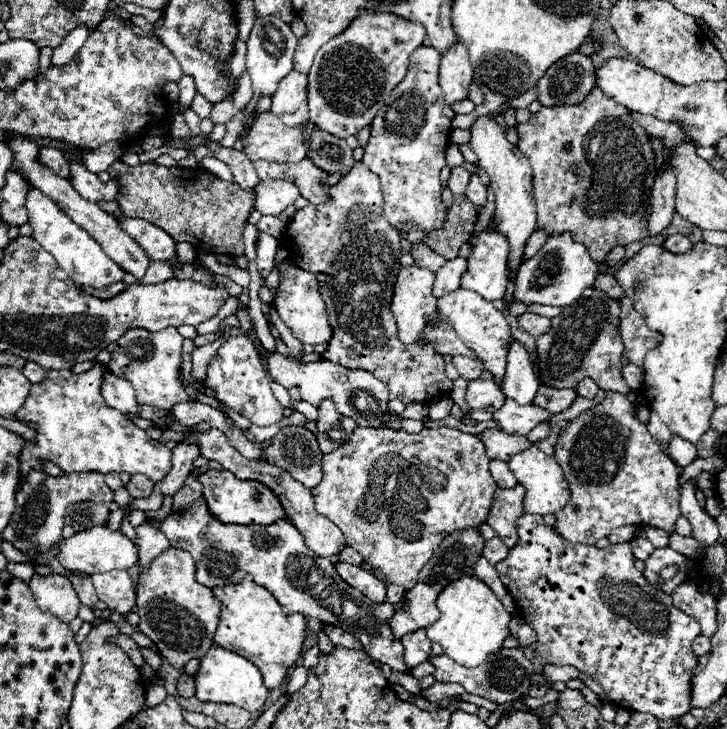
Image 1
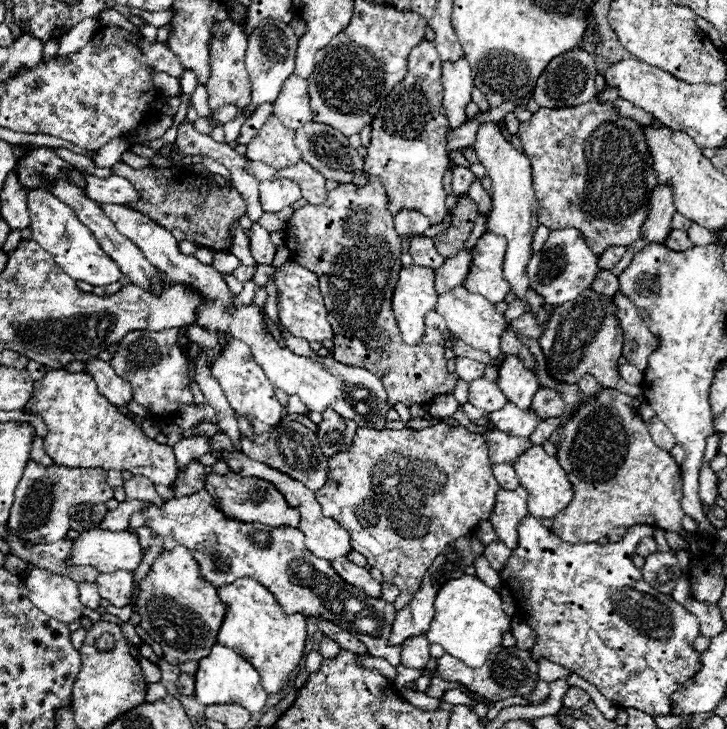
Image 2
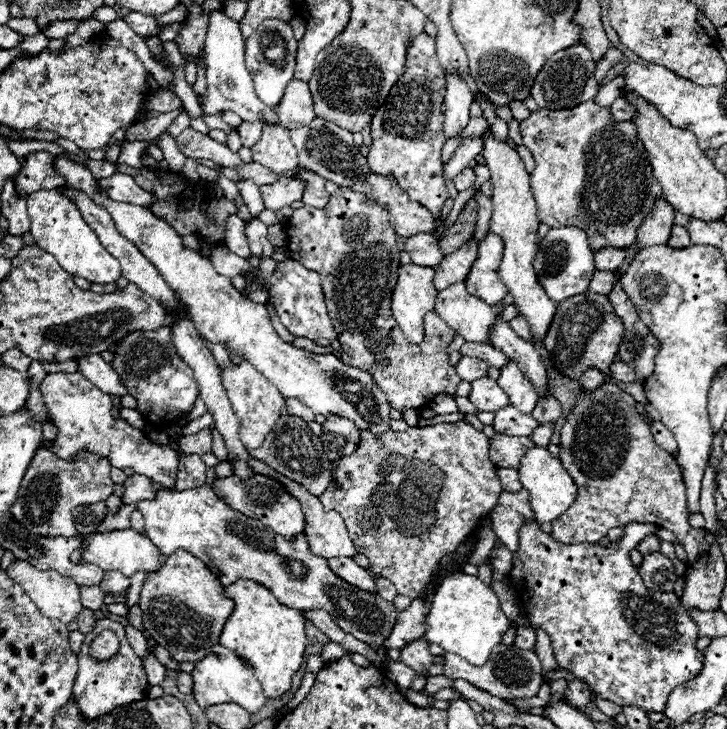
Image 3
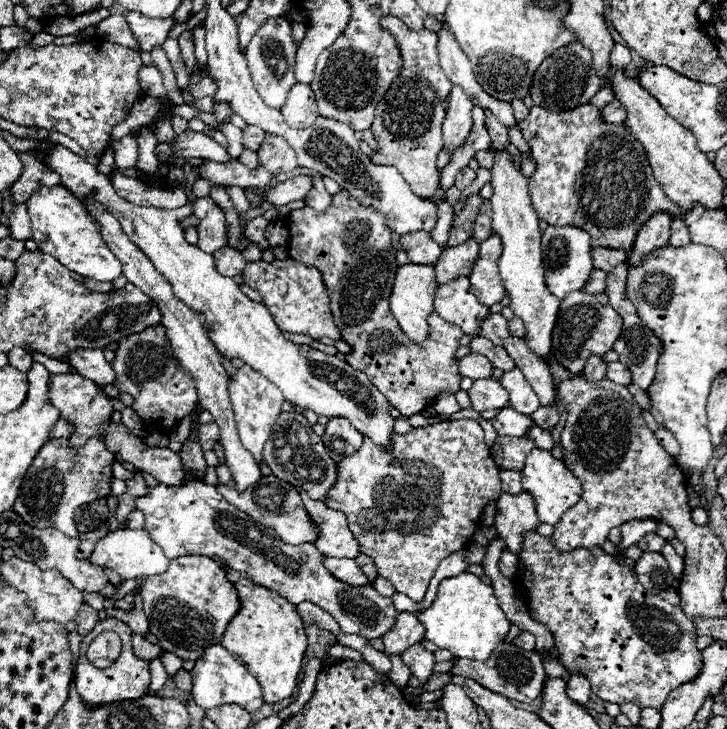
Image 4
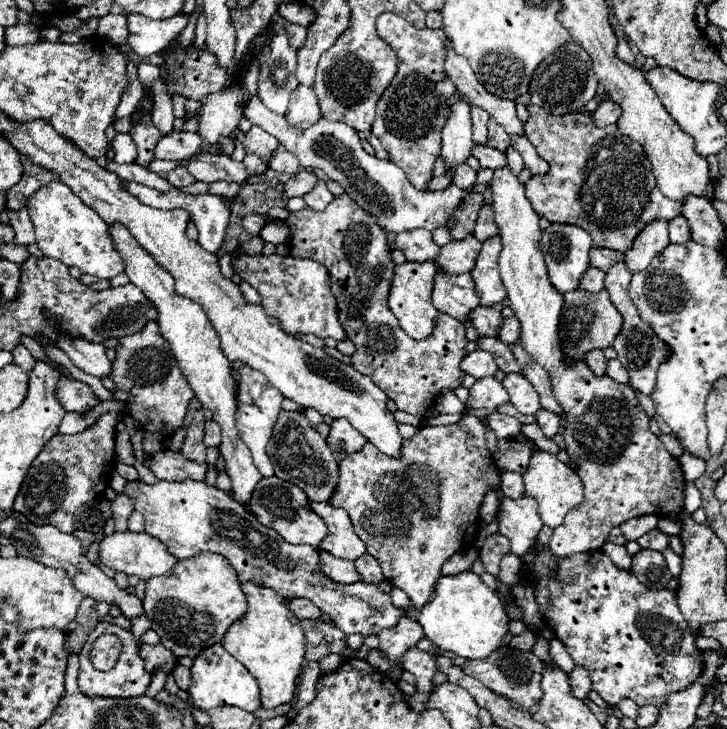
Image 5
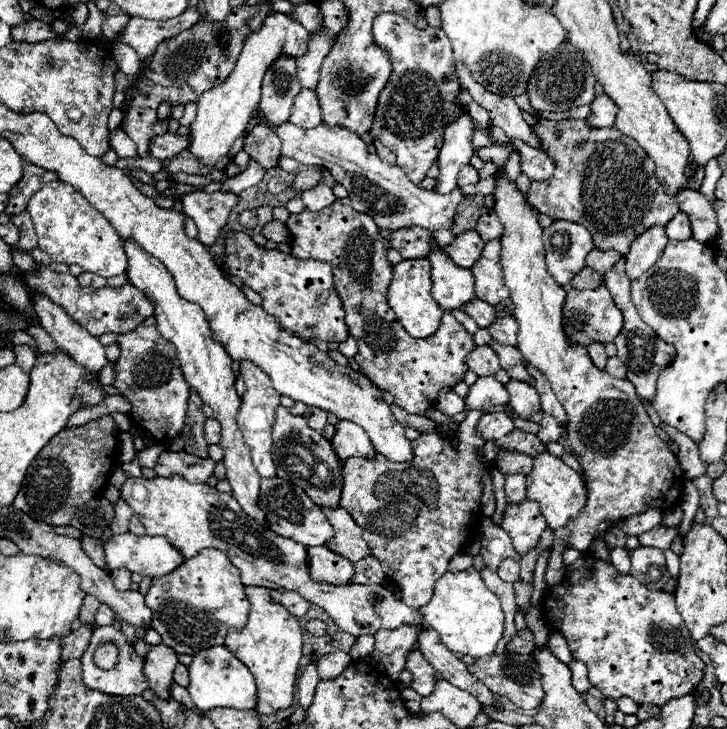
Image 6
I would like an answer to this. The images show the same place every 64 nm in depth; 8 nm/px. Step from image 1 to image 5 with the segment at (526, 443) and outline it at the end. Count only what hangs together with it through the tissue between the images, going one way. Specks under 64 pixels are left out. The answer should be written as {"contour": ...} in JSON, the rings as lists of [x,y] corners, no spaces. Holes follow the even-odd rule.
{"contour":[[[498,440],[498,450],[494,452],[494,464],[502,472],[520,472],[524,474],[530,464],[530,444],[518,444],[514,440]]]}

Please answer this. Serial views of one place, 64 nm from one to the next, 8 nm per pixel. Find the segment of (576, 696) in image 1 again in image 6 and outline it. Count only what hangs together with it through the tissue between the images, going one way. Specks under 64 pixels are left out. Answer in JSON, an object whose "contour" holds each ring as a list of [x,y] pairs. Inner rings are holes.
{"contour":[[[572,660],[570,662],[570,670],[572,670],[572,684],[574,684],[574,688],[580,694],[586,692],[592,686],[590,680],[588,680],[588,668],[586,668],[586,664],[580,662],[580,660]]]}

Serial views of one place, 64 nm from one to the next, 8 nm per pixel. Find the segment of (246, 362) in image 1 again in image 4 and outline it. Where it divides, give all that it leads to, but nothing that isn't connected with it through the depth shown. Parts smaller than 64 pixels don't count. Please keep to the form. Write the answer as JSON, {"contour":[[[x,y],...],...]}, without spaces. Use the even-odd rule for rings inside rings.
{"contour":[[[242,366],[240,370],[236,370],[236,374],[230,380],[230,400],[232,400],[232,408],[236,412],[236,428],[238,428],[242,444],[252,452],[254,460],[260,466],[262,476],[272,474],[270,466],[266,464],[266,460],[262,456],[262,448],[264,448],[266,440],[270,438],[272,428],[282,412],[282,402],[284,402],[282,392],[272,382],[268,382],[260,372],[252,370],[250,366]]]}

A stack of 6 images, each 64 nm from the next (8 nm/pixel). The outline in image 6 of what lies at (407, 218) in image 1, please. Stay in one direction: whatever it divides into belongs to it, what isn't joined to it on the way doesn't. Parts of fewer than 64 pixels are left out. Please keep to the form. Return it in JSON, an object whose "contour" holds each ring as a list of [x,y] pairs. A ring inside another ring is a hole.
{"contour":[[[388,12],[374,20],[372,36],[390,56],[392,74],[378,96],[370,136],[392,150],[406,176],[414,184],[420,184],[440,154],[446,126],[462,112],[462,104],[456,102],[462,88],[456,76],[452,46],[442,28],[428,26],[418,30],[406,18]]]}

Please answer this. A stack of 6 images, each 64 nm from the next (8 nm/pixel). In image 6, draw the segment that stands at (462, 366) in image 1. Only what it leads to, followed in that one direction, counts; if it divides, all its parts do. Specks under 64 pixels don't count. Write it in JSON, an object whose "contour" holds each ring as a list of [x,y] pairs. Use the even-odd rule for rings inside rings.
{"contour":[[[488,344],[476,346],[466,356],[466,364],[468,364],[468,370],[472,370],[478,376],[494,376],[500,370],[500,360]]]}

